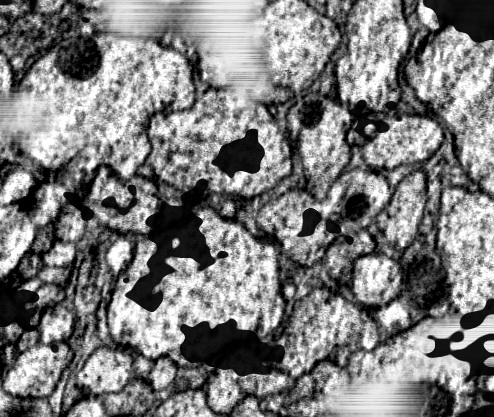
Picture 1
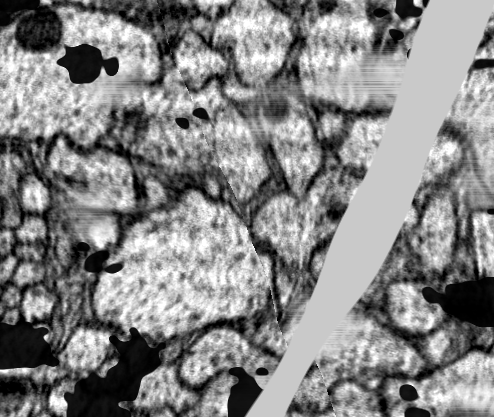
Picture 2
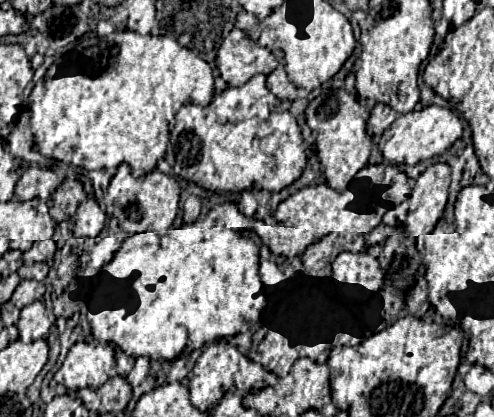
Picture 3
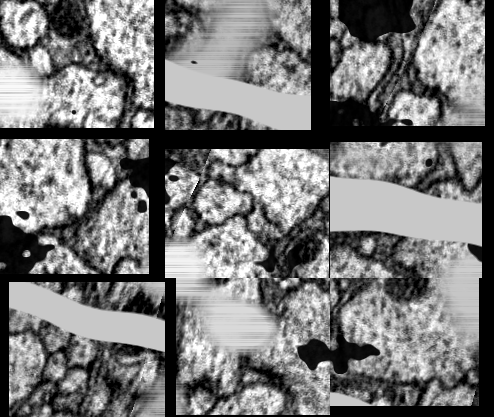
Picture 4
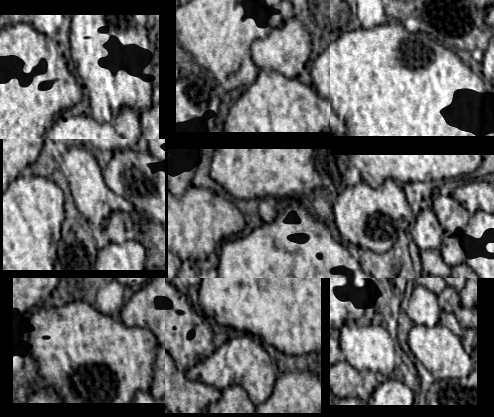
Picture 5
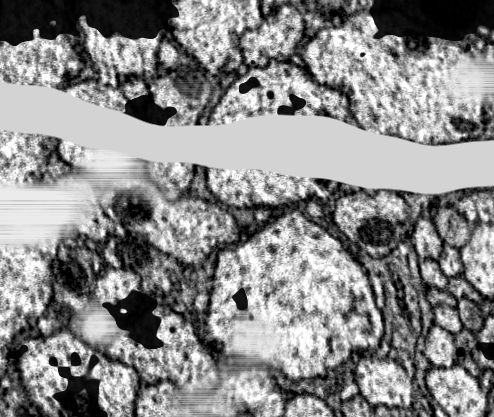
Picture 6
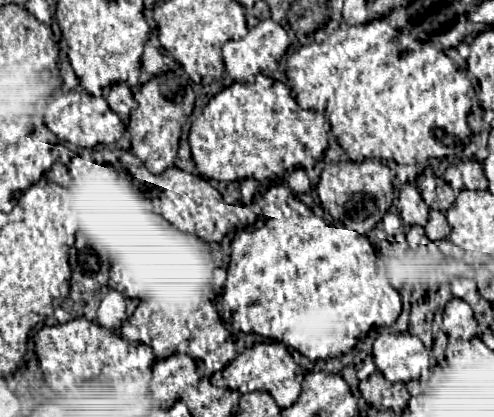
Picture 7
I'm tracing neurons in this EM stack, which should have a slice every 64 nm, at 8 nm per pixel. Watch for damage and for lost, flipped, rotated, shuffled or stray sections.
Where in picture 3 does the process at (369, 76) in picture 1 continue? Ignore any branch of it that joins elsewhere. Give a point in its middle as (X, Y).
(394, 39)

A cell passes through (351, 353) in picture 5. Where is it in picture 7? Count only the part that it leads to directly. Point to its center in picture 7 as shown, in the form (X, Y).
(400, 357)

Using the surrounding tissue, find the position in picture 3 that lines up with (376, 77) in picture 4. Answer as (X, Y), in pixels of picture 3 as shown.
(33, 371)

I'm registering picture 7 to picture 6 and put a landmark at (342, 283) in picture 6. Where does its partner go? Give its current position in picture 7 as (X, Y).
(359, 274)

